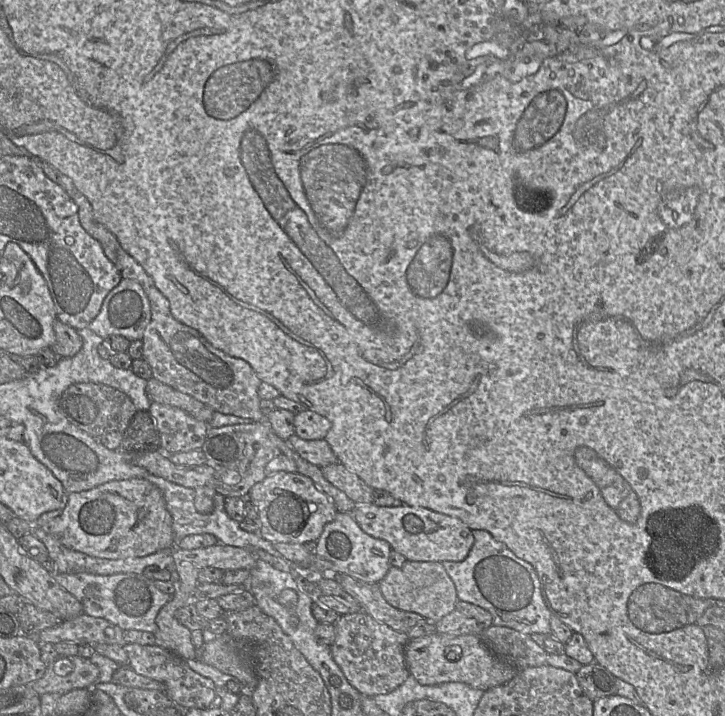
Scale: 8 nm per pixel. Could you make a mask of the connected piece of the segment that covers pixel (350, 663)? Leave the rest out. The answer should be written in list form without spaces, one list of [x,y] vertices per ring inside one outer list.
[[[359,611],[339,616],[330,651],[347,681],[362,695],[374,697],[392,692],[410,675],[405,663],[408,642],[406,633],[393,630]]]

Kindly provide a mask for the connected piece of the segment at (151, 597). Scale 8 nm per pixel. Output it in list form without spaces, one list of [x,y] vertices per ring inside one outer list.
[[[56,573],[54,578],[63,589],[82,604],[84,613],[104,618],[123,630],[140,630],[154,634],[157,631],[155,622],[157,614],[172,598],[171,595],[156,588],[153,581],[143,574]]]

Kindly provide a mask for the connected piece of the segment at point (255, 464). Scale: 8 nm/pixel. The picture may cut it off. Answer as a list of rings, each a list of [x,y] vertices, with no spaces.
[[[267,418],[251,424],[208,427],[201,451],[206,457],[205,465],[214,470],[217,493],[224,497],[247,498],[250,489],[266,477],[266,465],[281,455],[270,440],[271,432],[273,430]]]

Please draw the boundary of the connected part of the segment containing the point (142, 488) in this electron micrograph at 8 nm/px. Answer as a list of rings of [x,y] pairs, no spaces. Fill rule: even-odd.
[[[133,478],[110,481],[91,490],[68,494],[68,502],[62,513],[42,528],[69,549],[92,557],[116,560],[144,557],[170,549],[174,545],[172,522],[162,491],[145,479]]]

